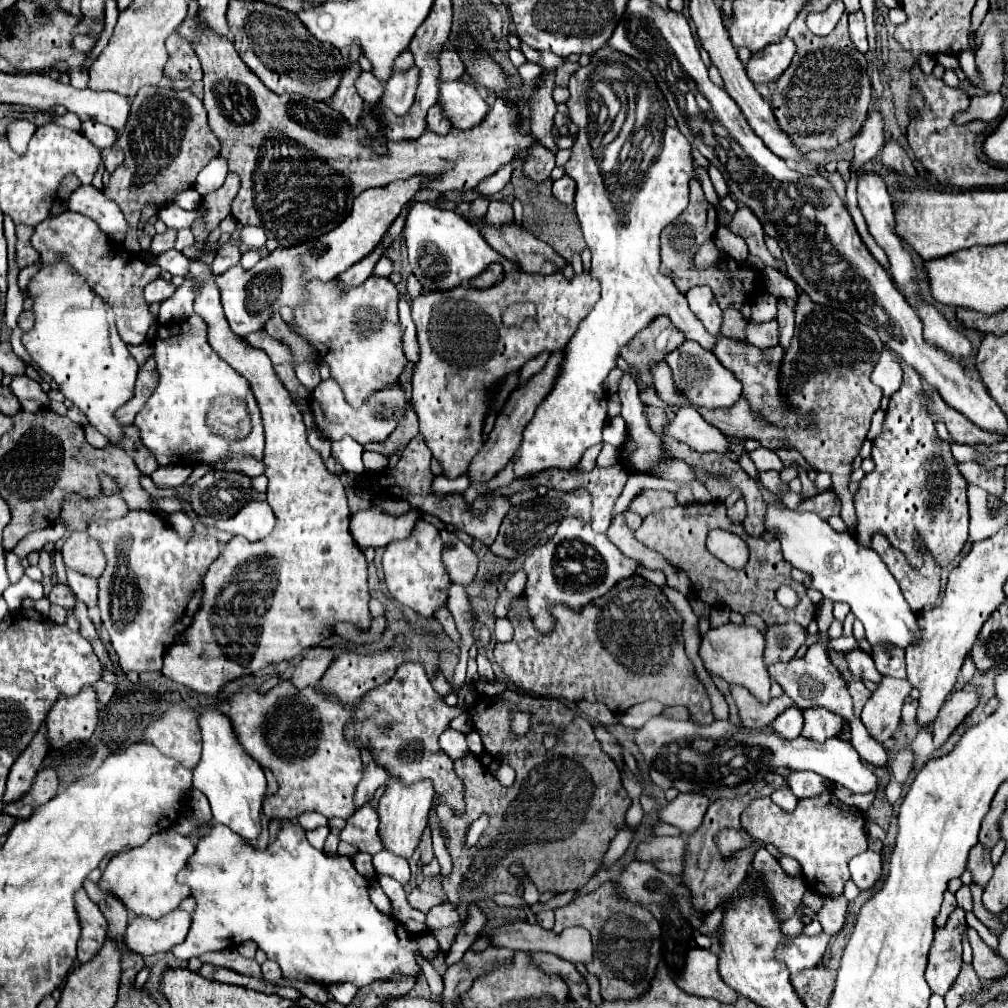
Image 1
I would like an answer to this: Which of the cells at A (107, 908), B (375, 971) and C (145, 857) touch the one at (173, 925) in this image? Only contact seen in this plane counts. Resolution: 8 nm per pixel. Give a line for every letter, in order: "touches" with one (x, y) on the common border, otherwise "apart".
A: touches (125, 929)
B: touches (186, 934)
C: touches (152, 918)

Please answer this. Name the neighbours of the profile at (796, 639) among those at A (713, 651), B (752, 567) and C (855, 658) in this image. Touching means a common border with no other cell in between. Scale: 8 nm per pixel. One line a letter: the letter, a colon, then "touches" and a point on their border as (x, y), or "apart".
A: touches (763, 652)
B: touches (796, 621)
C: apart

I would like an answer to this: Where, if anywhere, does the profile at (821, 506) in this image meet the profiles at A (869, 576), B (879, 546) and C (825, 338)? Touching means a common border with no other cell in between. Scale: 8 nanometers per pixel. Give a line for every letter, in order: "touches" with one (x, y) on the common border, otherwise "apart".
A: touches (811, 511)
B: apart
C: touches (838, 499)

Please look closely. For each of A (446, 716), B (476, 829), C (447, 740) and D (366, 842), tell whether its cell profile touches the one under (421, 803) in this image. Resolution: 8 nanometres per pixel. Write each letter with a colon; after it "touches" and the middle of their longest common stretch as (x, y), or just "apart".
A: touches (415, 782)
B: apart
C: apart
D: touches (378, 827)

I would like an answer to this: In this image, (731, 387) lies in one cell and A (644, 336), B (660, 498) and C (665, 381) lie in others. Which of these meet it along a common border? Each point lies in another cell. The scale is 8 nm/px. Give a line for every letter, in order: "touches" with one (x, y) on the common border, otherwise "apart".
A: touches (674, 349)
B: apart
C: touches (675, 385)

